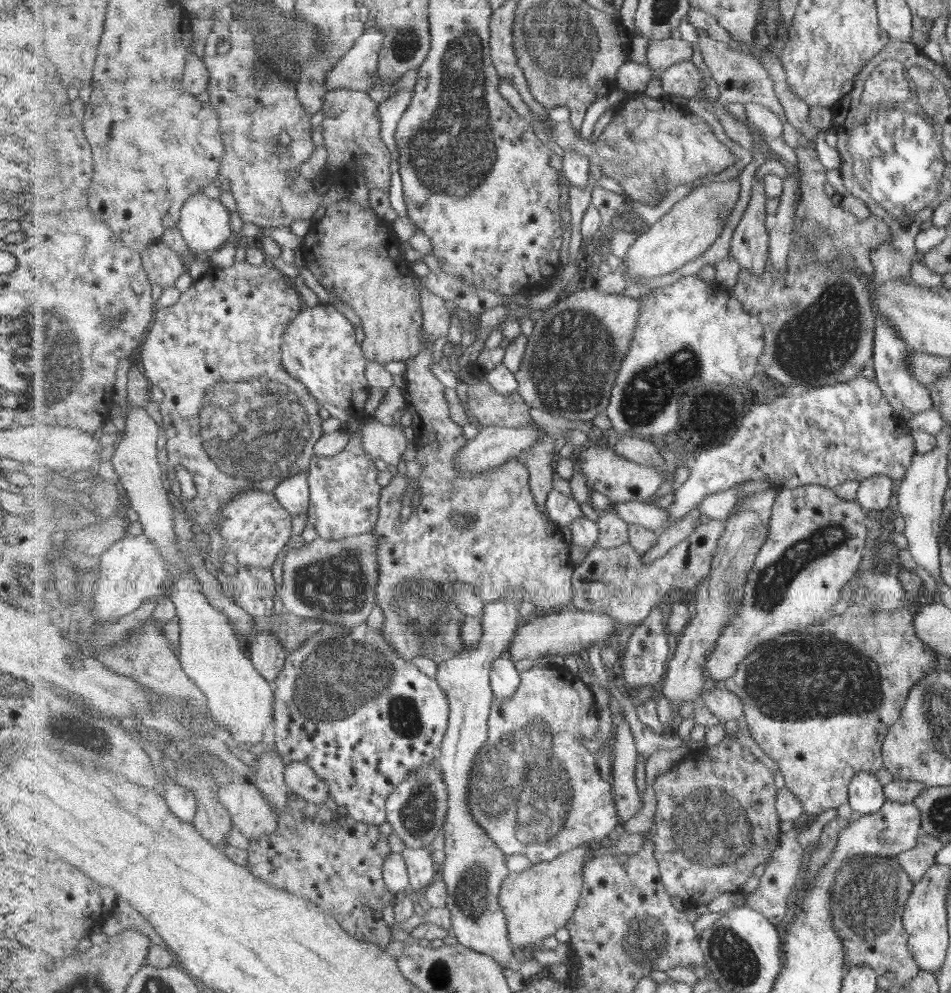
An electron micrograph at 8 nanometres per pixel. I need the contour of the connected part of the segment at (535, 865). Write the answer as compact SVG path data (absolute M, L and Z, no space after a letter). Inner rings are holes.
M587 843L577 849L561 853L552 861L532 862L532 865L524 871L512 872L505 879L500 894L500 905L504 909L508 920L509 938L513 946L522 949L524 946L537 942L537 940L554 936L559 928L567 926L577 910L583 892L584 878L586 877L584 869L586 868L587 858L591 858L589 854L591 847L593 847L593 844Z

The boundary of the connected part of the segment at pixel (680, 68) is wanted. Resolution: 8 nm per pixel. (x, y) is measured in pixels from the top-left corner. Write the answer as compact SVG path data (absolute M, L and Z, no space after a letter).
M690 60L671 65L661 73L661 76L665 92L669 92L675 100L682 102L690 98L697 98L697 93L704 91L703 76L699 68Z

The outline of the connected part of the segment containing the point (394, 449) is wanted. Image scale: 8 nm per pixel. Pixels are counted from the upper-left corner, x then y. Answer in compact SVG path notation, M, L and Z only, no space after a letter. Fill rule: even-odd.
M375 420L363 428L363 447L386 464L397 466L410 442L413 441L407 440L399 425L387 425Z

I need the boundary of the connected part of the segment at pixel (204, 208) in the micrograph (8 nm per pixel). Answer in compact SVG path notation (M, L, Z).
M199 192L185 202L178 223L186 244L200 254L211 254L232 236L231 216L223 202Z

